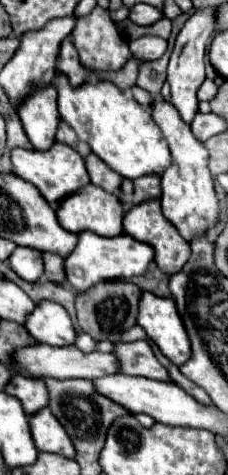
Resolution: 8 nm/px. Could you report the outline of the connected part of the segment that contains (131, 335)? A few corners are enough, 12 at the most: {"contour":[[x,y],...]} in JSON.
{"contour":[[139,325],[121,333],[121,341],[145,339],[149,345],[153,341],[147,337]]}

